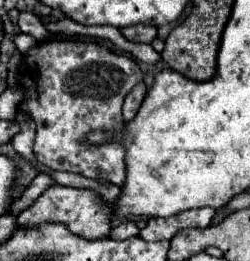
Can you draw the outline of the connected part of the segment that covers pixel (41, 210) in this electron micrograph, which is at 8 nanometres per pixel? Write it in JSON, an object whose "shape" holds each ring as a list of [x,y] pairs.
{"shape":[[[52,185],[50,189],[46,189],[32,207],[28,207],[26,211],[22,211],[18,215],[18,225],[24,229],[34,229],[38,225],[42,225],[44,221],[48,223],[66,223],[66,227],[74,233],[80,235],[84,239],[104,239],[104,237],[112,237],[116,241],[124,241],[132,235],[138,235],[138,227],[132,221],[124,221],[118,227],[112,229],[110,233],[110,219],[112,219],[112,211],[106,205],[106,201],[90,189],[74,189],[74,187],[62,187],[62,185]]]}

